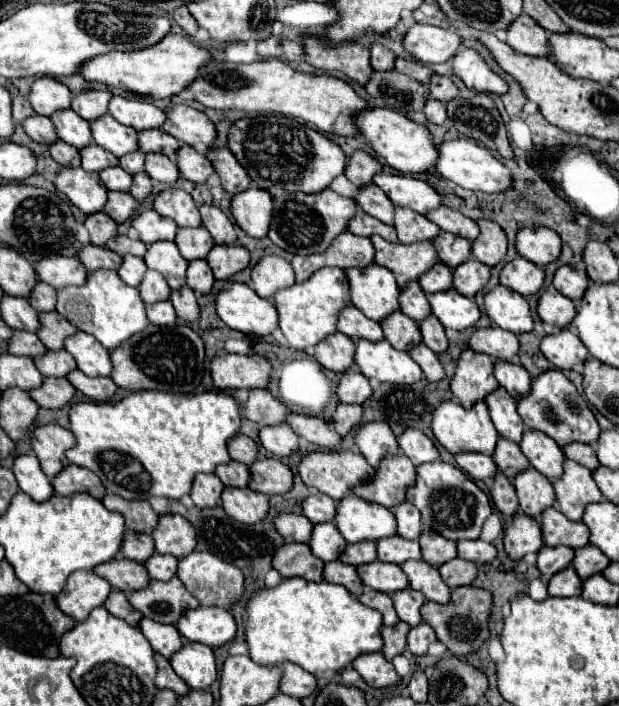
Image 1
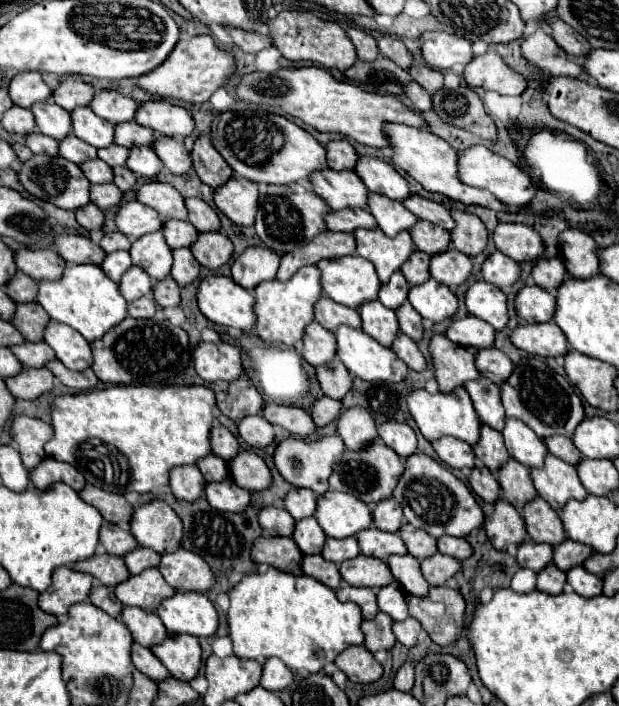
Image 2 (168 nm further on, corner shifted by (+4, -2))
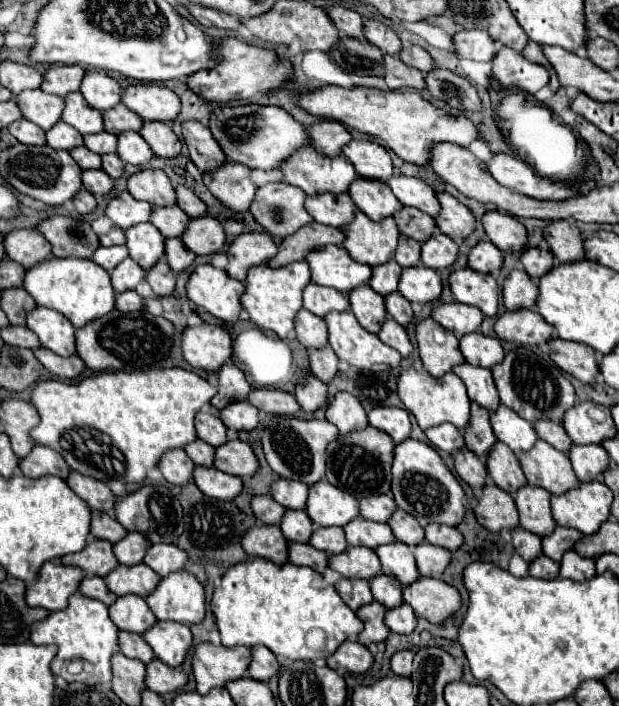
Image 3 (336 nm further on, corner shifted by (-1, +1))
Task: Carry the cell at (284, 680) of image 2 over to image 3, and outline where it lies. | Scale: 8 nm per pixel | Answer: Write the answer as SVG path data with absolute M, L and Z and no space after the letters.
M251 648L251 664L247 668L247 674L253 680L261 680L267 682L273 674L279 672L279 662L273 656L273 652L269 652L269 648Z

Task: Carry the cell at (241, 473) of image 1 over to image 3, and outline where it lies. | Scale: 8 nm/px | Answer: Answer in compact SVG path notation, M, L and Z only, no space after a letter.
M197 438L197 440L193 440L193 444L185 446L183 450L187 452L187 456L189 456L195 464L199 464L199 466L213 466L215 448L209 446L209 444L205 444L203 440Z

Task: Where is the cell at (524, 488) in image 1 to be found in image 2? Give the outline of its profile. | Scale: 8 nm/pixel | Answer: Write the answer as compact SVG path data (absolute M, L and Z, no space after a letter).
M510 459L506 465L500 467L498 481L502 487L504 499L512 503L518 511L522 511L524 505L536 497L536 487L532 483L530 469L518 463L516 459Z

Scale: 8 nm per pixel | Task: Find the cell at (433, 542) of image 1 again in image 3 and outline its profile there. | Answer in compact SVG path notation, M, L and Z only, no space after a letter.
M395 508L393 516L389 518L387 524L391 526L395 538L399 542L405 542L407 546L415 546L425 540L425 534L423 534L423 528L419 526L419 522L409 512L405 512L401 508Z

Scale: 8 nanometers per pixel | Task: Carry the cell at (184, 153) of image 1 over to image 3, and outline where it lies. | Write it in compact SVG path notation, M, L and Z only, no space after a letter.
M143 122L143 128L139 132L145 142L151 146L153 154L163 156L163 158L173 158L181 152L181 142L175 136L175 132L171 130L171 126L167 126L165 122Z

